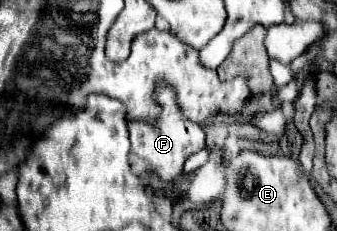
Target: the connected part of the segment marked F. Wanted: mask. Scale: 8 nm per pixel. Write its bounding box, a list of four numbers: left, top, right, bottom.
[130,87,204,181]

